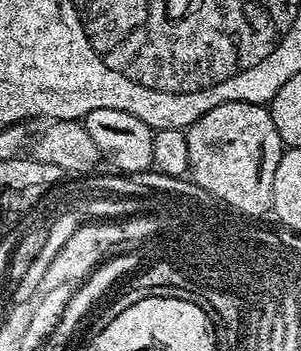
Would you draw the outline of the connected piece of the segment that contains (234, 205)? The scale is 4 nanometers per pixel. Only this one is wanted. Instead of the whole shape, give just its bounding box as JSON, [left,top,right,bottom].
[186,102,285,216]

